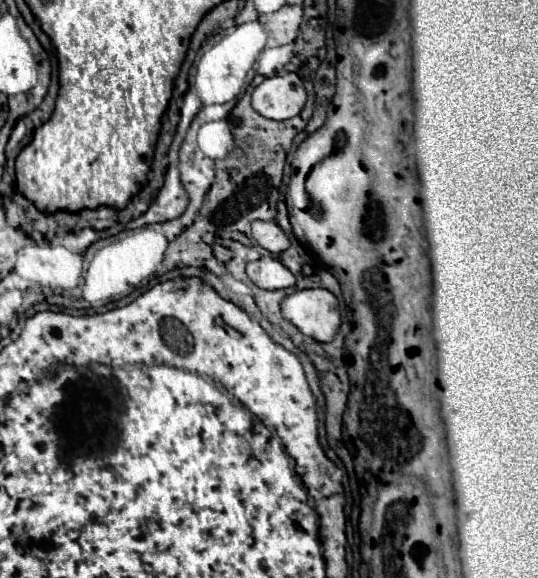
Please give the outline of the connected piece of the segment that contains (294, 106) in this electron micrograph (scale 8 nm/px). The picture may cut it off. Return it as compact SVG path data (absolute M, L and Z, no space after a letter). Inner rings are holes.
M285 73L265 79L253 91L253 109L267 119L291 119L305 105L305 87L297 73Z

